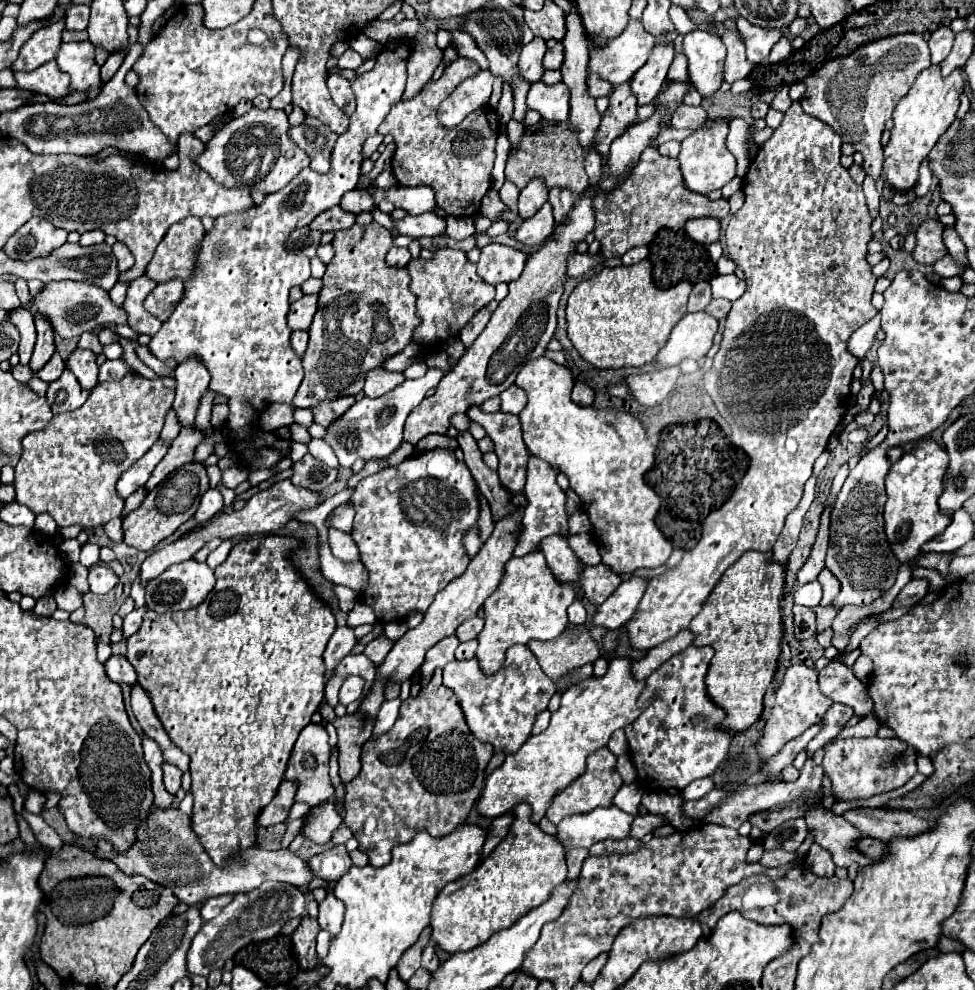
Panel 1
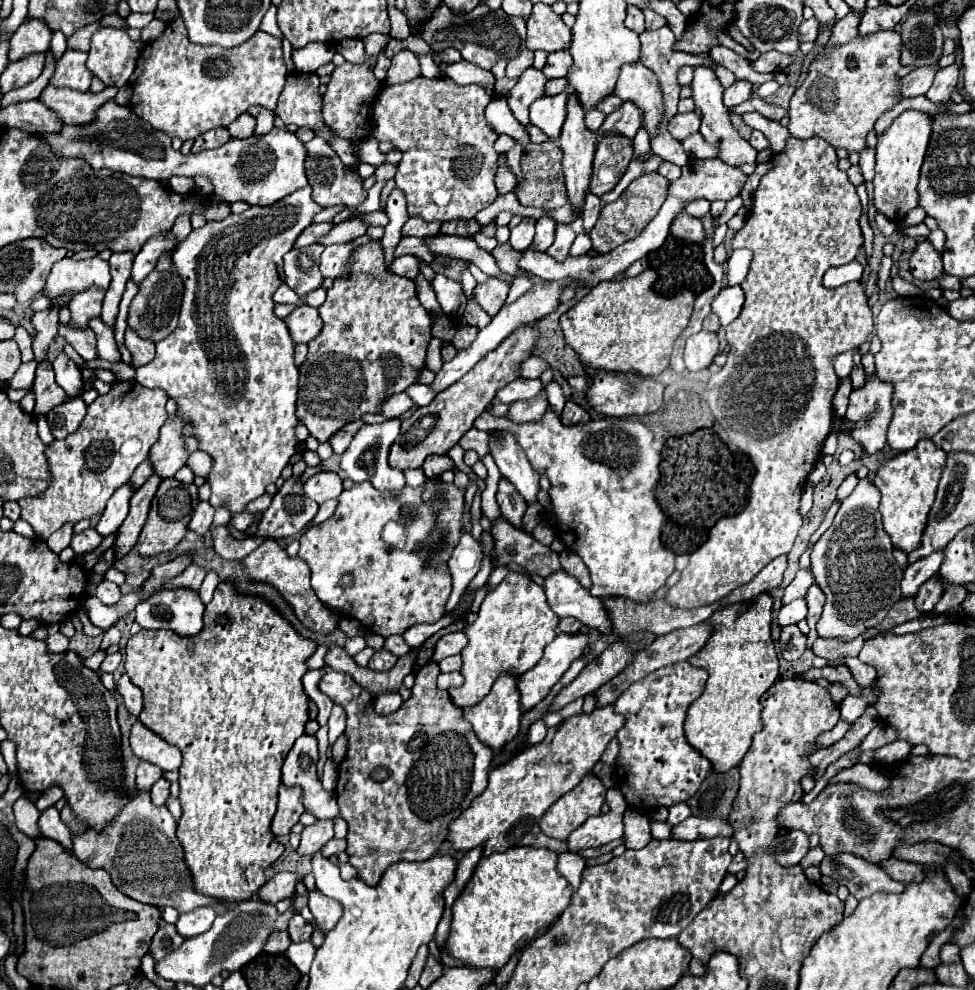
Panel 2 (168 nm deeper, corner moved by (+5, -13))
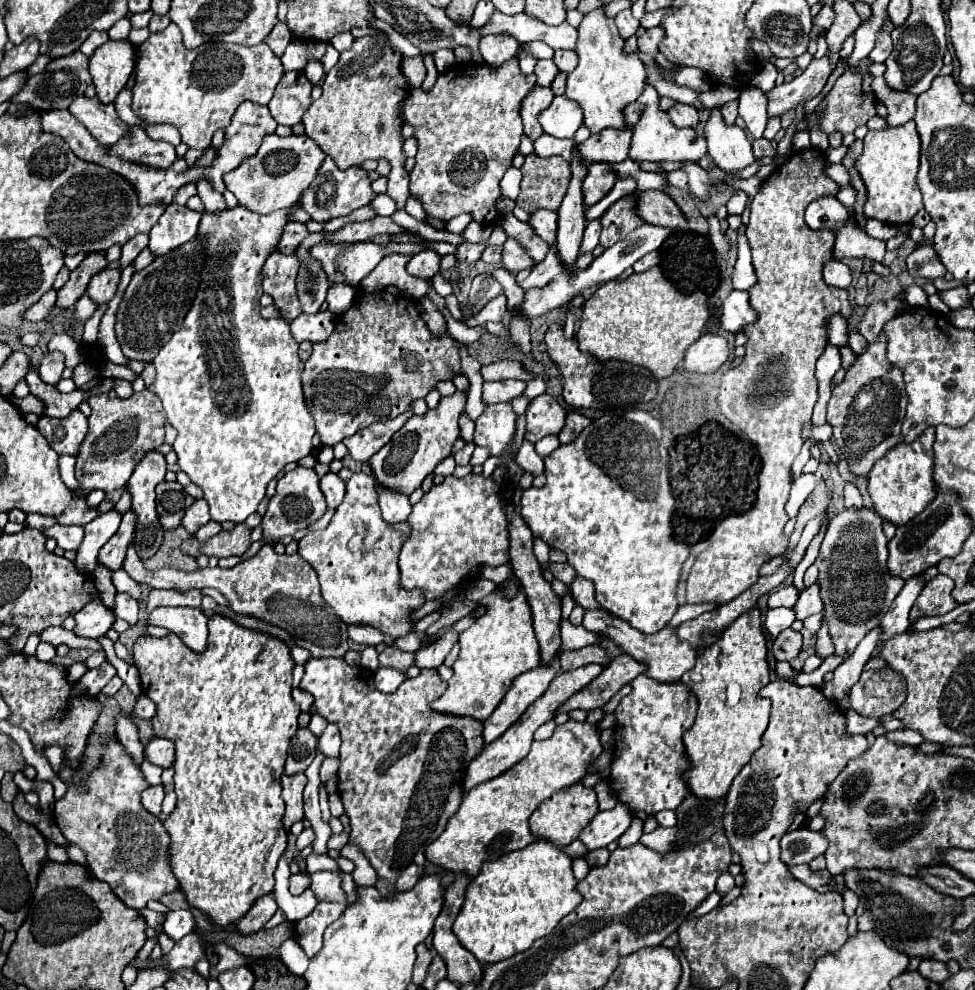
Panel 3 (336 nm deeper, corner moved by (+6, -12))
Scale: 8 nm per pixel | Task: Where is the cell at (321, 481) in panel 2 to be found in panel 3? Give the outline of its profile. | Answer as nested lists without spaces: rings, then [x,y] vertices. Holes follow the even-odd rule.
[[[328,472],[322,480],[320,480],[320,488],[326,496],[326,502],[328,502],[328,508],[338,508],[344,500],[344,494],[346,494],[346,486],[344,482],[338,478],[338,474],[334,472]]]

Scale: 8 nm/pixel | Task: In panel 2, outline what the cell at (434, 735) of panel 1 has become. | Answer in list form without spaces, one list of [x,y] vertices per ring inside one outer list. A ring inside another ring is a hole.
[[[429,661],[415,677],[415,685],[411,689],[411,699],[405,701],[395,715],[379,717],[373,711],[373,695],[359,687],[347,673],[333,671],[325,667],[325,677],[319,683],[319,689],[327,693],[337,705],[341,705],[347,713],[347,737],[349,749],[347,757],[339,765],[339,781],[335,787],[337,803],[341,817],[349,825],[347,835],[347,853],[349,863],[359,871],[359,879],[367,885],[379,883],[385,869],[399,861],[425,861],[435,855],[449,833],[451,821],[455,821],[475,797],[487,787],[489,765],[493,761],[493,751],[479,743],[471,725],[461,719],[461,709],[451,701],[449,693],[437,691],[437,675],[439,665]],[[411,801],[419,803],[419,813],[411,811]]]

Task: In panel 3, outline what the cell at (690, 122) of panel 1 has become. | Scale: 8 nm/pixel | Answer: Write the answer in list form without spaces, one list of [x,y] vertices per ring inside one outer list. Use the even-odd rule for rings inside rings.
[[[674,104],[668,110],[668,116],[678,128],[692,128],[698,124],[698,110],[688,104]]]

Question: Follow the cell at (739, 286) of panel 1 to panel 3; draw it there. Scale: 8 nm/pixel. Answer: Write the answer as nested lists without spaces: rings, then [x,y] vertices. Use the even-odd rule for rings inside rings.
[[[734,290],[720,306],[720,326],[728,332],[742,332],[744,326],[754,324],[758,320],[756,310],[750,306],[748,292]]]

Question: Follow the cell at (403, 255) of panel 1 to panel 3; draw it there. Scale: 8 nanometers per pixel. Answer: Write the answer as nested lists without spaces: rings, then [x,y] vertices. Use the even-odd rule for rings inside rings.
[[[434,250],[418,252],[408,262],[408,272],[418,276],[418,278],[432,278],[432,276],[436,276],[440,272],[440,260],[442,260],[442,256],[436,254]]]

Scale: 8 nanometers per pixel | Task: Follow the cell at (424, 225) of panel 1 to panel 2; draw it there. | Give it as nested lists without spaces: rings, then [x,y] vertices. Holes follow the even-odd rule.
[[[427,235],[423,237],[429,251],[433,251],[435,255],[447,255],[447,257],[455,257],[455,259],[463,259],[463,261],[471,261],[475,263],[481,271],[485,271],[487,275],[493,277],[503,277],[503,273],[499,271],[499,267],[495,265],[495,259],[489,251],[481,249],[471,237],[455,237],[455,235]]]

